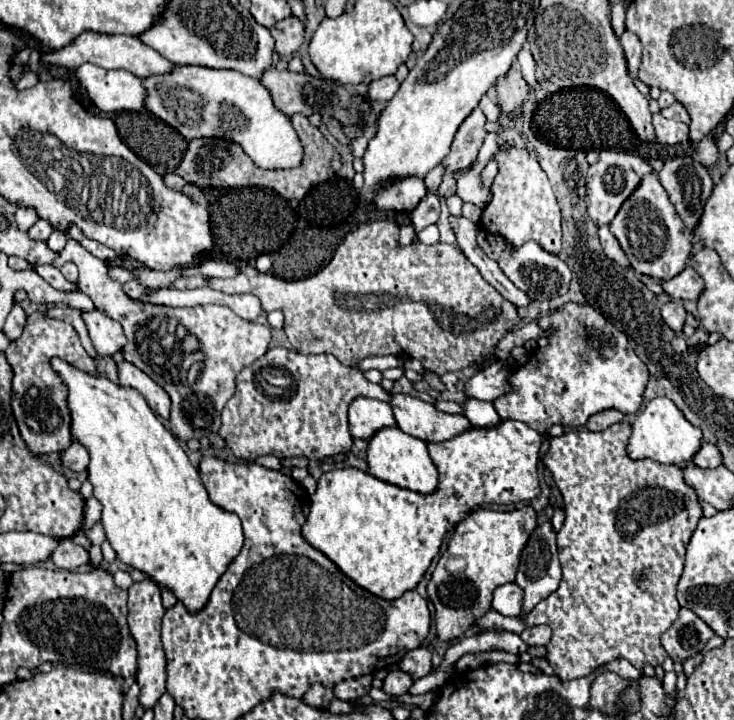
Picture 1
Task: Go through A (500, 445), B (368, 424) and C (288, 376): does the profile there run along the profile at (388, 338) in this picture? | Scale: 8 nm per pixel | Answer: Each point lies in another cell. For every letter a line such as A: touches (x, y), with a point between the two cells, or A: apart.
A: apart
B: apart
C: touches (324, 353)

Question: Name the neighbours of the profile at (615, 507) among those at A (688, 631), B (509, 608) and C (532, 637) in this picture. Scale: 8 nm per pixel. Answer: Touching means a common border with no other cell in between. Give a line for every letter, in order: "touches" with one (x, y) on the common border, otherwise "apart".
A: touches (665, 631)
B: touches (503, 614)
C: touches (540, 624)

